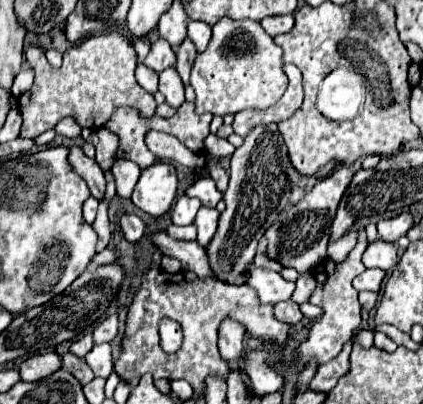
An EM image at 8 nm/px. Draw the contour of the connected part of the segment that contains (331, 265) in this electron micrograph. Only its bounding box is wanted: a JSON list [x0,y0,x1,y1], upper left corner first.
[289,230,367,378]

